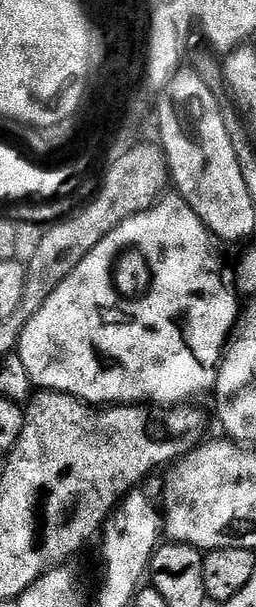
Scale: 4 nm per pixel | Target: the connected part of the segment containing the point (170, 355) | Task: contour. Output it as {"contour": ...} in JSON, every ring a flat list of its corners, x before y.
{"contour":[[180,196,163,197,149,210,139,214,131,214,112,232,80,260,76,269,67,276,64,281,44,300,44,304,28,320,28,324,18,337,16,347,17,356,23,361,27,369,27,376,35,387,42,390,58,390,62,394,71,394,74,398,80,398,91,404,142,404,147,398,150,402,163,402,166,408,175,404,186,404,197,396,201,390,213,391,216,381,216,371,224,357,224,347,228,342,228,335,234,327,240,313,240,302,232,293,231,287,226,287,226,282,214,271,214,254,210,251,211,233,196,216,196,212]]}

